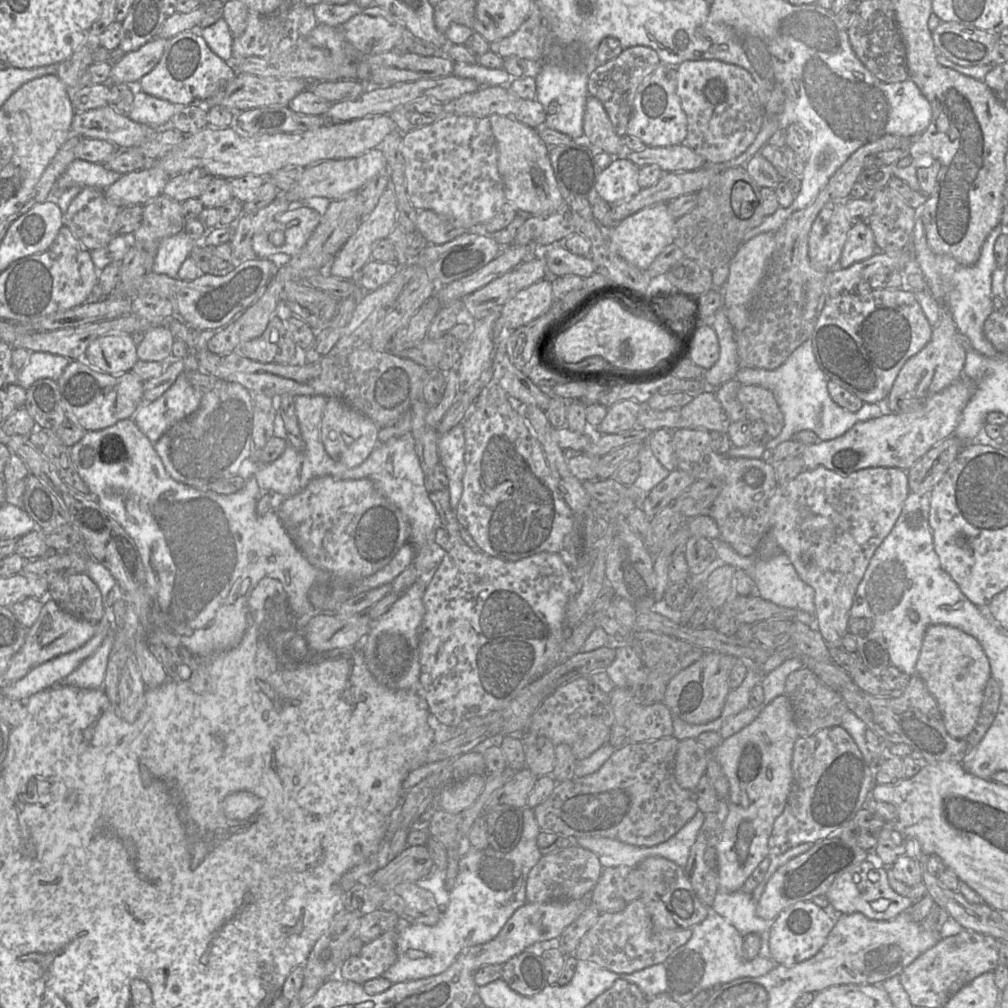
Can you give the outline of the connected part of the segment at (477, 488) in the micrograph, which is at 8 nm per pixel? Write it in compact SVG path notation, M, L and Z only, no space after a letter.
M496 383L488 385L478 395L475 401L466 411L461 426L465 438L465 472L462 479L463 491L456 507L458 522L473 538L478 547L488 555L505 561L518 561L541 552L559 553L563 548L563 542L573 526L574 511L564 501L556 481L551 473L545 454L538 441L531 434L524 418L518 411L517 404Z

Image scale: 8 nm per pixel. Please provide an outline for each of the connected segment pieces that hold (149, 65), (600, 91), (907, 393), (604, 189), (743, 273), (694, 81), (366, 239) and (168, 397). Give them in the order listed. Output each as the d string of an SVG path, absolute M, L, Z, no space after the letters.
M156 37L141 46L138 50L125 53L123 58L112 66L109 83L104 84L139 83L140 79L149 73L161 59L166 42L167 39Z
M634 46L623 51L611 61L597 67L588 78L589 96L596 98L604 107L615 132L624 137L633 112L634 98L638 87L650 75L661 61L658 54L650 47Z
M940 304L940 316L932 328L931 339L917 354L906 361L888 395L888 401L904 398L926 399L958 380L963 376L966 360L966 345L957 331L949 310Z
M614 158L597 178L596 189L602 199L612 205L631 200L640 190L640 167L628 159Z
M774 232L759 234L743 243L729 262L729 275L721 288L723 308L735 331L743 330L748 325L749 310L758 287L766 273L768 262L775 248Z
M719 60L685 61L676 67L677 94L687 117L687 136L683 144L704 158L707 164L731 161L754 142L765 116L758 85L744 68Z
M389 184L382 193L376 207L364 217L357 231L346 241L328 266L327 274L334 277L358 281L363 266L371 260L372 249L376 242L388 237L397 225L397 204L393 187Z
M181 374L175 383L158 399L141 403L131 419L141 432L151 442L155 443L172 425L198 409L203 394L193 388L185 374Z

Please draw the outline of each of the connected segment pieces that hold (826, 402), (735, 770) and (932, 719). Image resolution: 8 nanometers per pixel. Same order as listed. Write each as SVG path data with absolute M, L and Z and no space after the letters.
M810 340L803 342L776 369L739 368L734 379L740 385L757 385L770 390L783 414L784 426L781 433L775 438L770 438L765 445L732 446L727 453L732 458L762 458L767 450L773 450L779 444L791 440L794 434L802 430L814 432L821 441L833 440L845 434L858 422L890 413L887 411L887 401L877 404L864 403L857 412L850 412L836 404L828 393L827 384L829 380L817 364Z
M783 694L774 698L754 721L736 734L723 740L712 751L701 746L696 739L679 741L674 762L674 774L680 787L696 791L711 757L719 762L729 782L728 815L717 844L719 890L736 892L741 889L758 865L769 856L768 841L774 822L784 811L793 782L792 756L798 738L799 734L794 721L791 702Z
M918 675L911 676L909 684L902 695L896 698L877 697L860 689L850 680L839 695L845 701L848 710L858 716L875 732L882 741L890 744L906 744L914 753L921 756L924 764L941 762L961 763L963 758L972 751L990 728L998 711L1001 688L996 679L991 677L986 683L981 710L972 731L963 738L951 737L945 728L942 713L934 697L930 694L924 680Z

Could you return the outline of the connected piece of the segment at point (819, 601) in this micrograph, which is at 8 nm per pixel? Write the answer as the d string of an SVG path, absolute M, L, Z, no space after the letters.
M824 467L805 469L786 484L778 484L768 502L773 535L781 552L795 568L799 578L815 591L814 626L830 647L840 647L847 632L850 609L859 583L872 556L895 525L909 495L907 471L874 467L839 474Z

